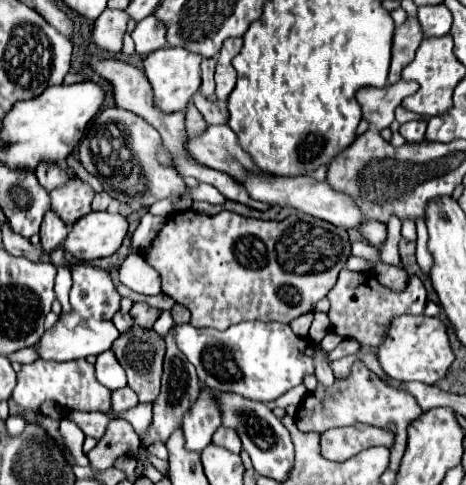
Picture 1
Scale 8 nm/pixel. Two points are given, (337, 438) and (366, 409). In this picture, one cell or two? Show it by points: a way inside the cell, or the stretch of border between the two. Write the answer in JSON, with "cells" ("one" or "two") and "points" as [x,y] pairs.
{"cells":"two","points":[[320,435],[323,435],[327,430],[333,428],[354,426],[356,423],[367,423],[371,426],[389,429],[396,436],[394,446],[390,449]]}

